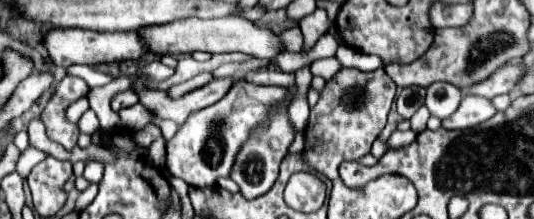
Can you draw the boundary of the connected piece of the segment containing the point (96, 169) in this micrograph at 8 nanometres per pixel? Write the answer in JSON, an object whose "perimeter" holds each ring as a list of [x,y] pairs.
{"perimeter":[[[87,162],[83,176],[85,176],[89,182],[93,182],[93,184],[101,182],[101,178],[103,178],[103,164],[101,164],[101,162]]]}

